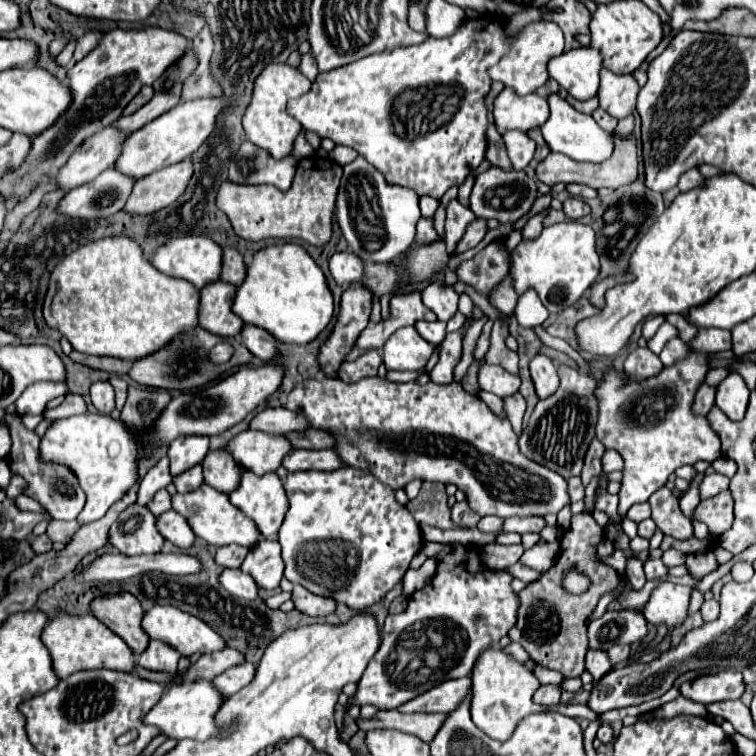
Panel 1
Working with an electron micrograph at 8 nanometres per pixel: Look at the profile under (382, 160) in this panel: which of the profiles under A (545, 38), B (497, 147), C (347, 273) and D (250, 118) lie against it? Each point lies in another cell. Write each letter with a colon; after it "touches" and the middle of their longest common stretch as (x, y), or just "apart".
A: touches (500, 59)
B: touches (486, 142)
C: apart
D: touches (292, 115)

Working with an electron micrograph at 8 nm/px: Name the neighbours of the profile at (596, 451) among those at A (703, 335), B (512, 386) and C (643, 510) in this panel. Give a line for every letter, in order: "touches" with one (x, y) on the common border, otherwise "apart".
A: touches (601, 442)
B: apart
C: apart

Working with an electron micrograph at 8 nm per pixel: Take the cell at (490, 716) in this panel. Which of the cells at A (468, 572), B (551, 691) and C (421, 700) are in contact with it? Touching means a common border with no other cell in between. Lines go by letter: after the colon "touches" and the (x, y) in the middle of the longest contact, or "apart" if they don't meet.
A: touches (478, 655)
B: touches (541, 704)
C: touches (471, 684)

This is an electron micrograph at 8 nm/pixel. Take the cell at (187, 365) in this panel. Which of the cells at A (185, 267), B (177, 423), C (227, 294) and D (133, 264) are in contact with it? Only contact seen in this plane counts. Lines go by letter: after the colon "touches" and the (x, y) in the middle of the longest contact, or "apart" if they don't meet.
A: apart
B: touches (210, 383)
C: touches (215, 333)
D: touches (166, 343)

